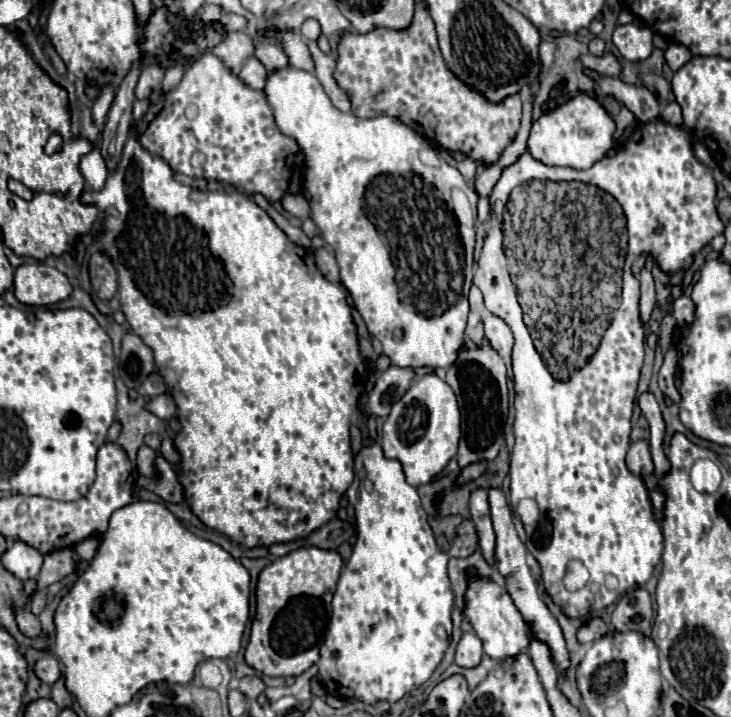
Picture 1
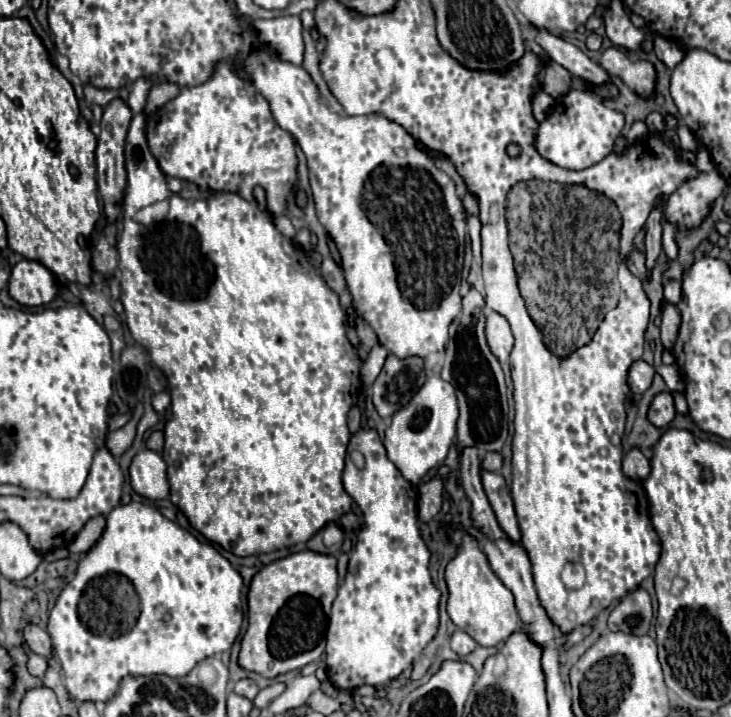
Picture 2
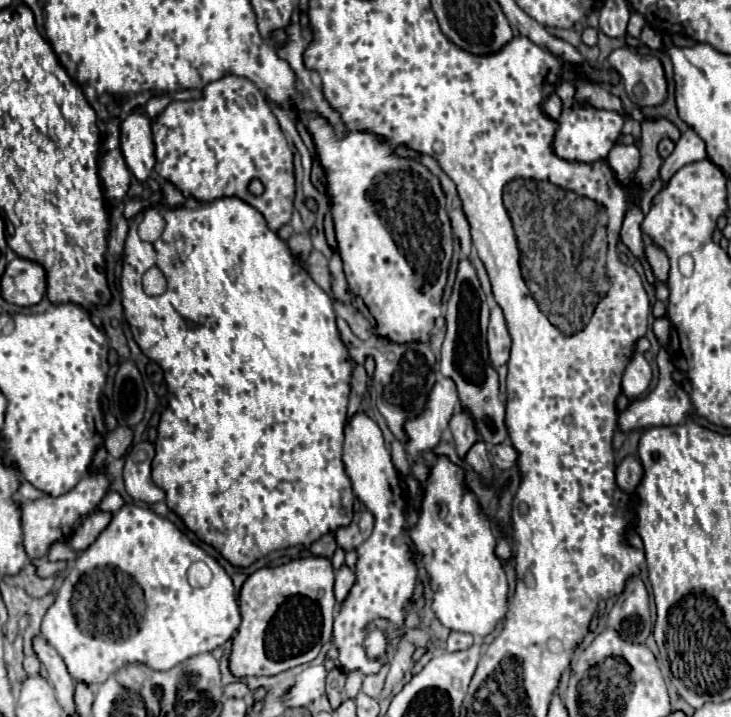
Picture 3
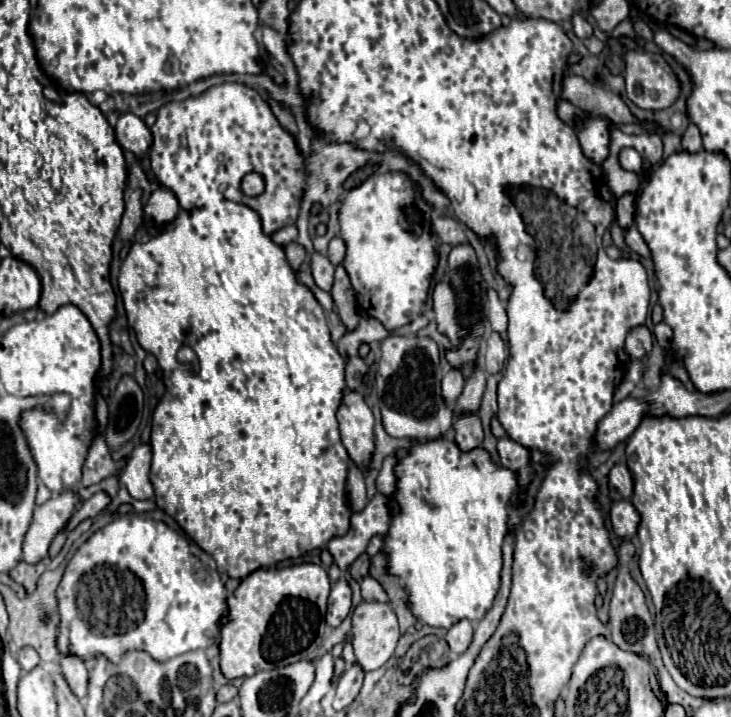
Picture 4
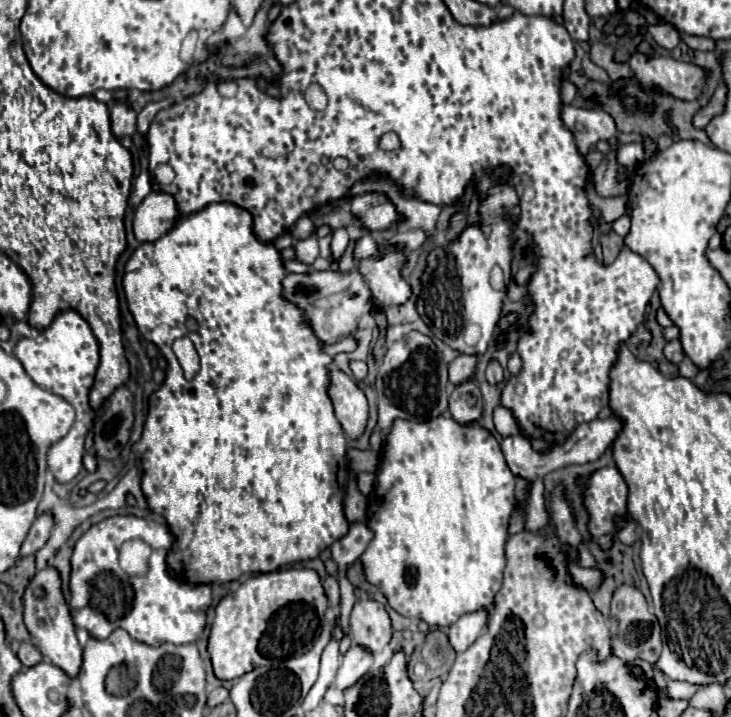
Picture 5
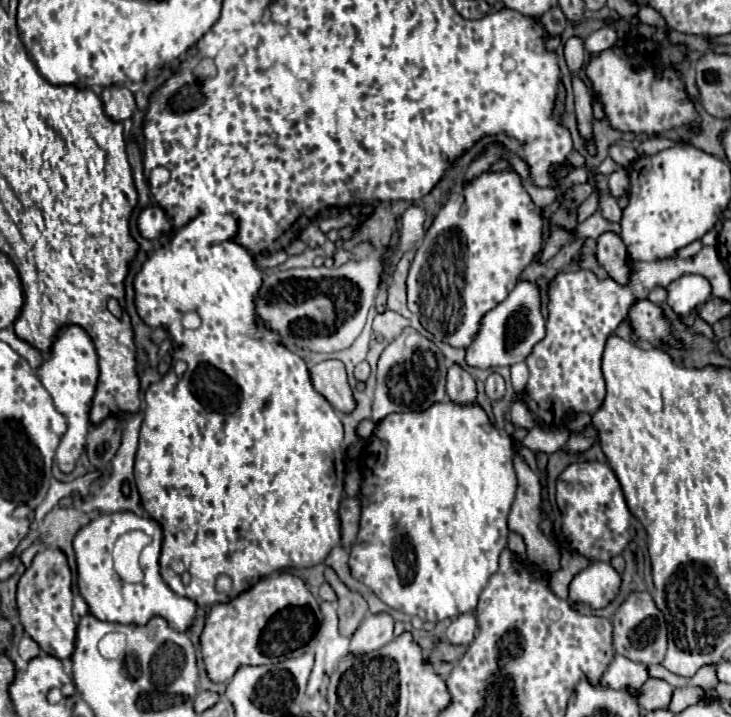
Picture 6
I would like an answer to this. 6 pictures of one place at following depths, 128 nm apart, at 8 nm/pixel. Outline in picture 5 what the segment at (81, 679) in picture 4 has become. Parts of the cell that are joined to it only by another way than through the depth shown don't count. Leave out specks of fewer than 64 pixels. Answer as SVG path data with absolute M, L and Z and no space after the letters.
M54 568L40 570L28 584L24 592L24 622L28 632L32 634L34 644L44 654L44 658L48 658L54 666L64 670L68 678L74 680L82 666L82 646L78 644L76 628L72 624L68 604L64 602L60 592L60 576Z

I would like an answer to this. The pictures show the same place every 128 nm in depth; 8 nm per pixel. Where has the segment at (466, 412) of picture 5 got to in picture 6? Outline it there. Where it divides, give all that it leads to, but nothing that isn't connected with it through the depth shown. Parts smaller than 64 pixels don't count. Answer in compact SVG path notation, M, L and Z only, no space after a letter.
M452 366L448 370L448 384L446 384L446 394L448 400L460 404L460 406L468 406L476 402L476 382L474 378L460 366Z

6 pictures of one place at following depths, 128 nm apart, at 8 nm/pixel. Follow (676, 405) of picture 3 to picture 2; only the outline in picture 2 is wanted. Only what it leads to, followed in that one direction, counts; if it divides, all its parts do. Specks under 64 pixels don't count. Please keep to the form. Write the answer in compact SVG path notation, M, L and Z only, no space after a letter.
M660 392L652 406L650 406L650 412L648 412L648 420L654 424L654 426L668 426L674 418L676 410L674 410L674 400L672 400L672 394L670 392Z

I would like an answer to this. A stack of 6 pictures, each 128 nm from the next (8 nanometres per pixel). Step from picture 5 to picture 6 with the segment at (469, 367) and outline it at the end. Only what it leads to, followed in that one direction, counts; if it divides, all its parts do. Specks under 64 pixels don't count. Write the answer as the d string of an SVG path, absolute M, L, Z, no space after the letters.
M518 282L516 288L508 294L508 300L498 304L488 316L484 316L484 324L466 350L466 364L476 368L496 368L496 366L512 366L522 362L532 352L532 346L544 338L544 318L540 314L540 294L538 288L530 282Z

